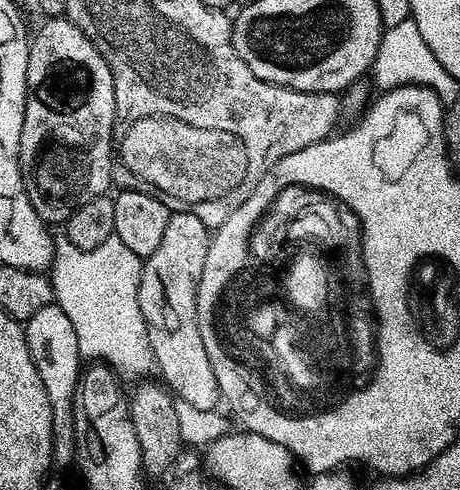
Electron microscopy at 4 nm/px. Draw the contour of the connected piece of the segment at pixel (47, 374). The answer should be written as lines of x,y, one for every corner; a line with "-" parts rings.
51,303
33,314
24,323
25,341
31,354
39,378
47,390
48,402
52,408
52,467
56,470
74,464
77,458
79,433
74,422
73,400
77,392
77,384
83,366
83,357
79,350
78,339
75,335
70,318
63,313
61,307

